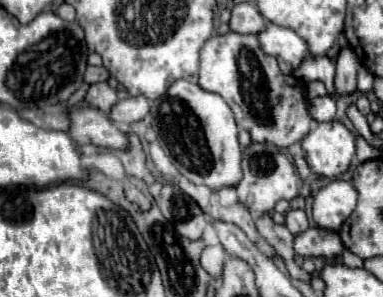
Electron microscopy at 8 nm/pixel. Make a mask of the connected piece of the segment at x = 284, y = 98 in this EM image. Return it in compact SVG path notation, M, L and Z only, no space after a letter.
M227 33L211 37L201 49L199 85L205 91L219 93L227 101L237 125L247 129L255 143L289 147L311 131L313 119L307 109L305 81L285 75L275 57L261 51L257 35Z

